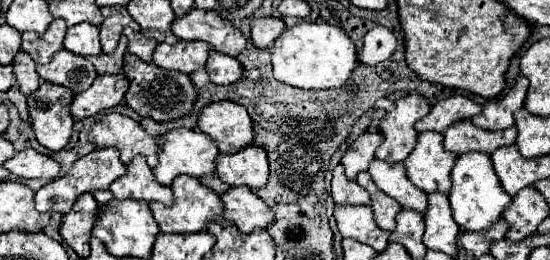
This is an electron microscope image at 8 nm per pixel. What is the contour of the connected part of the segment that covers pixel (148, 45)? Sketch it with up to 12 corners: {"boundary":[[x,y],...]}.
{"boundary":[[124,29],[128,51],[150,63],[156,41]]}

